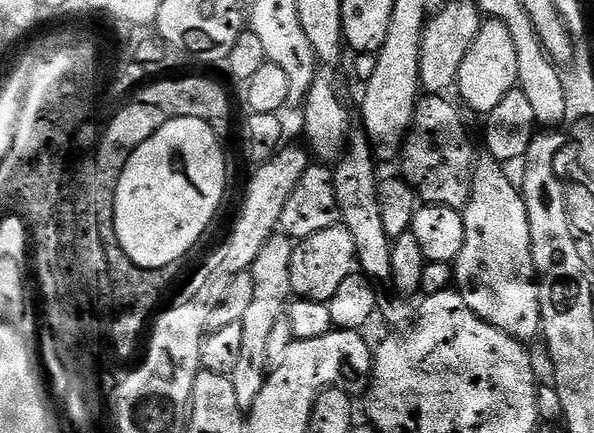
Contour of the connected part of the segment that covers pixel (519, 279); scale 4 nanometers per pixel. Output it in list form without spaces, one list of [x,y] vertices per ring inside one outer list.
[[[489,158],[483,159],[475,167],[470,180],[470,200],[461,209],[464,226],[464,244],[452,261],[452,284],[460,294],[464,306],[472,310],[484,322],[496,326],[514,340],[531,342],[538,340],[542,330],[540,306],[538,305],[538,286],[530,249],[528,230],[528,210],[522,201],[522,193],[508,177],[502,173],[503,165]]]

